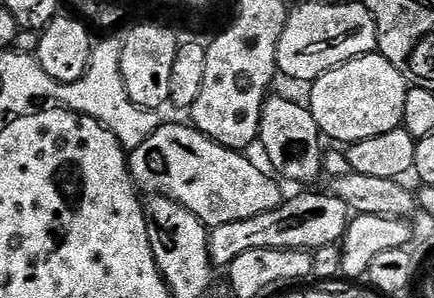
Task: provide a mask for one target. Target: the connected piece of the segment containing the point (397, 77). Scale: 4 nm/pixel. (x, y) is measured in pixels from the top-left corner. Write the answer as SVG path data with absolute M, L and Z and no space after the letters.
M378 53L362 55L353 61L343 63L340 67L333 68L332 71L325 72L320 79L310 84L309 108L322 134L328 140L329 138L336 139L339 142L336 144L350 145L357 141L365 141L369 137L381 137L381 133L389 133L401 126L408 86L407 78L383 55Z

